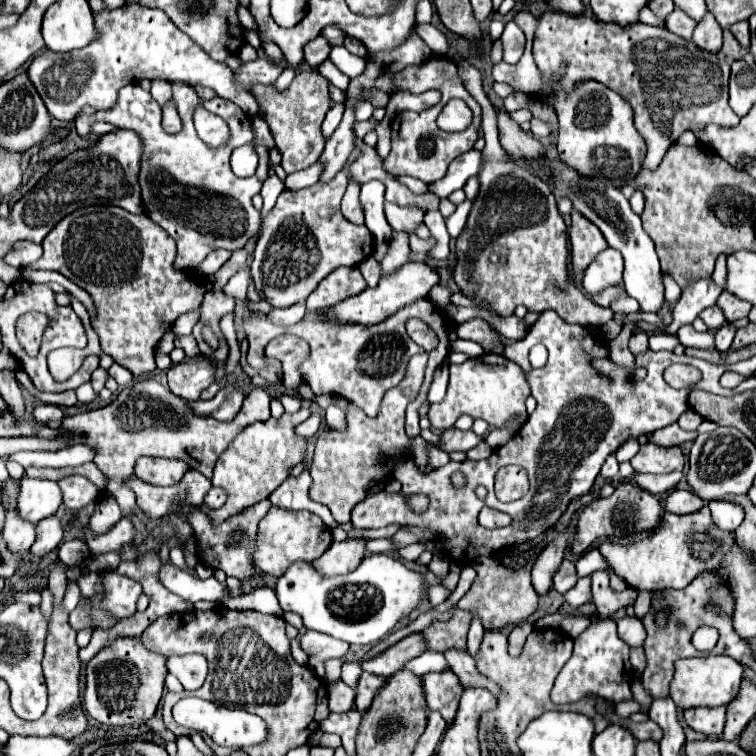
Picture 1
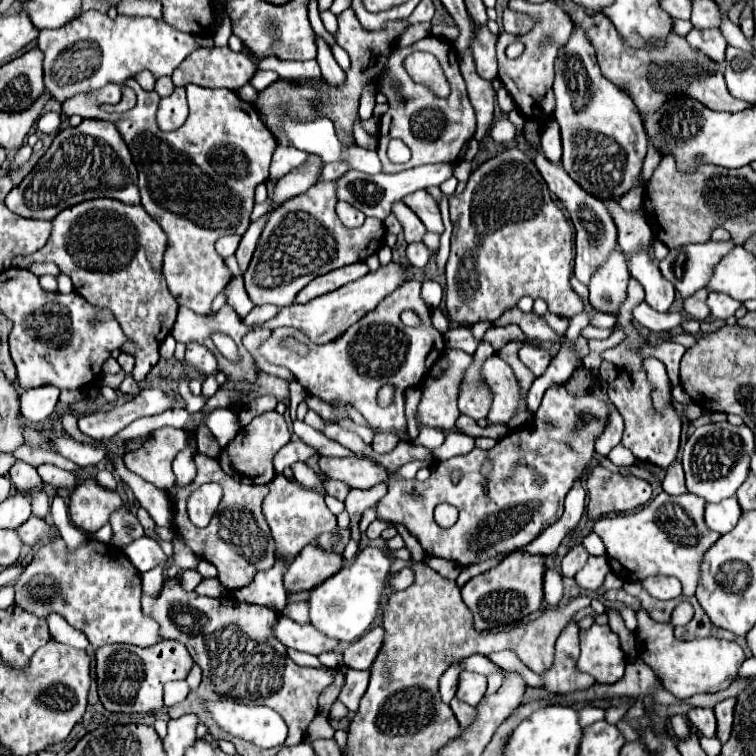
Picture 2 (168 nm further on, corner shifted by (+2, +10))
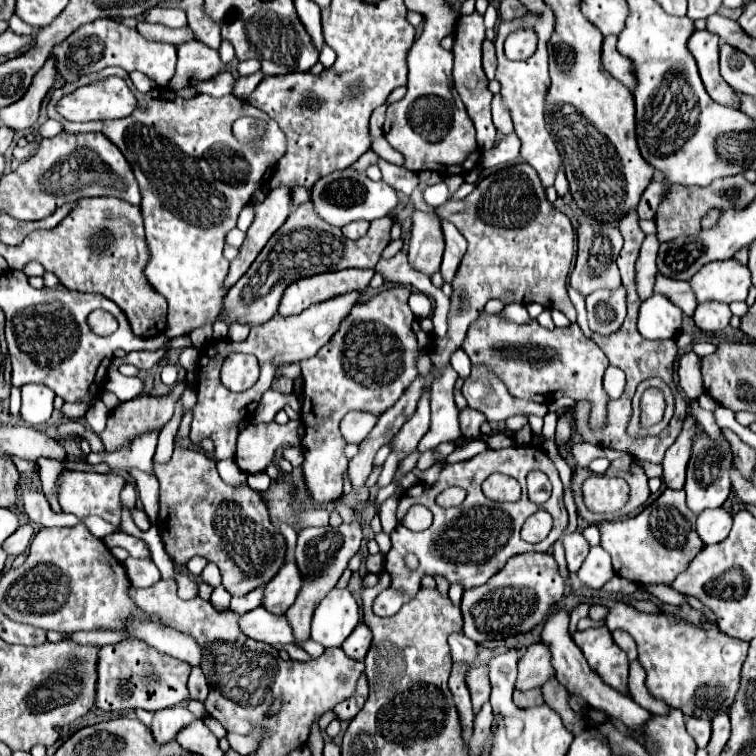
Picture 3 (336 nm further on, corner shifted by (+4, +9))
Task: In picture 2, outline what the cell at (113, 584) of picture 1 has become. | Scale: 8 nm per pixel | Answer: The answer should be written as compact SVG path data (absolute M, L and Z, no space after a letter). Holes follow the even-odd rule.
M55 534L47 544L43 544L29 566L23 570L19 580L13 584L15 588L15 606L21 606L21 610L37 614L39 618L47 618L51 612L61 614L73 628L81 630L87 640L99 648L105 644L133 644L133 646L153 646L163 640L161 630L153 618L147 618L141 610L141 574L137 568L125 558L123 550L115 548L113 544L103 544L91 538L85 538L85 542L69 550L59 534Z

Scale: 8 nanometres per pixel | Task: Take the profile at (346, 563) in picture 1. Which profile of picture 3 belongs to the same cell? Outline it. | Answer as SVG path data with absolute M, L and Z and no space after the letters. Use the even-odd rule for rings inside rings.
M295 561L285 563L279 573L267 583L263 607L275 615L283 615L301 591L301 573Z

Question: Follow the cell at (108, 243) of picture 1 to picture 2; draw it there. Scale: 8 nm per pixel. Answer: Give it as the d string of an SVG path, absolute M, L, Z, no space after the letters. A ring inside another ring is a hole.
M97 198L57 214L49 242L31 256L17 256L13 266L27 268L33 262L53 262L73 280L75 292L87 302L111 308L129 338L121 350L135 356L131 376L141 382L157 364L159 346L171 332L179 308L161 274L165 246L167 238L161 226L149 218L141 204L129 206L111 198Z

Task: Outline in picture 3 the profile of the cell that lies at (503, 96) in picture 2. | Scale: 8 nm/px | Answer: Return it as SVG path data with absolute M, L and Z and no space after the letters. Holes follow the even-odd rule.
M497 93L497 95L493 97L491 111L493 111L493 123L495 123L497 131L503 133L503 135L511 133L511 131L513 131L513 123L511 123L509 109L503 105L503 97L501 97L501 93Z

